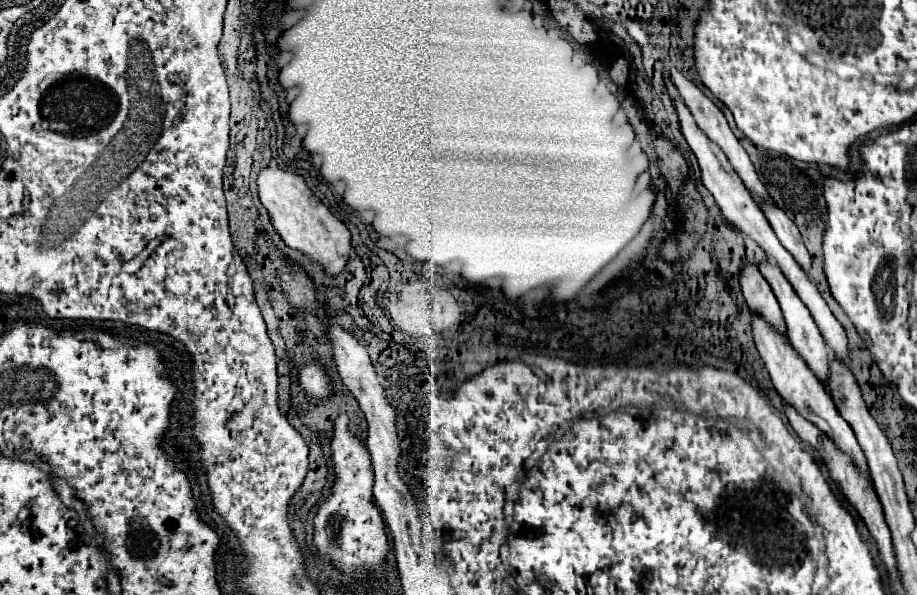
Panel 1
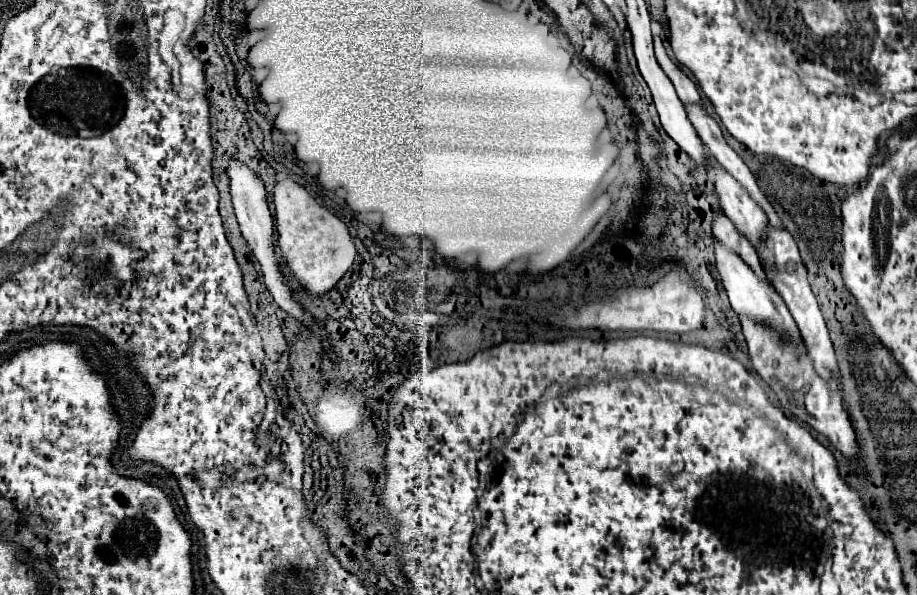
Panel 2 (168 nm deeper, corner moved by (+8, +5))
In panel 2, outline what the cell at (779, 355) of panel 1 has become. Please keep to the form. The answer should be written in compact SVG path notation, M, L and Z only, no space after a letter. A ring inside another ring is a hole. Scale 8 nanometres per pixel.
M713 238L713 244L715 244L715 266L721 274L721 280L723 280L723 286L729 294L729 300L731 300L731 306L737 314L747 314L751 316L753 320L763 320L765 324L769 324L771 328L779 330L779 332L785 332L789 334L793 340L799 340L799 330L797 330L797 324L795 320L791 318L783 298L775 292L775 288L771 286L769 280L761 280L753 268L743 260L739 258L739 254L735 254L733 250L729 250L727 246L723 246L717 238Z

